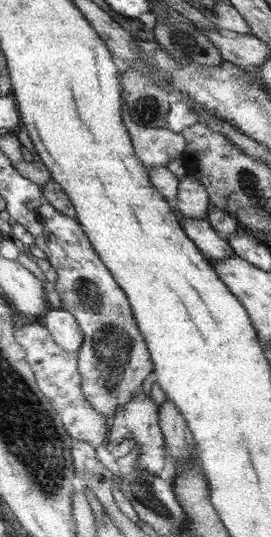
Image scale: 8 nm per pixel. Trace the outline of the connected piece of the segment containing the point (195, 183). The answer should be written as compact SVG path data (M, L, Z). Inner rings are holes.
M185 174L179 183L178 196L170 201L179 215L207 219L211 207L206 186L192 174Z

